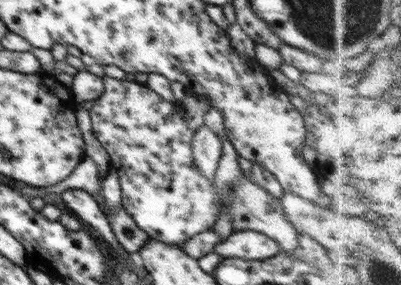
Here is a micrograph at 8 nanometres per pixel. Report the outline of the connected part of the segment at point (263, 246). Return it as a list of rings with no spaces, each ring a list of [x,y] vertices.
[[[255,230],[238,231],[224,239],[214,248],[223,259],[267,260],[281,252],[279,245]]]

